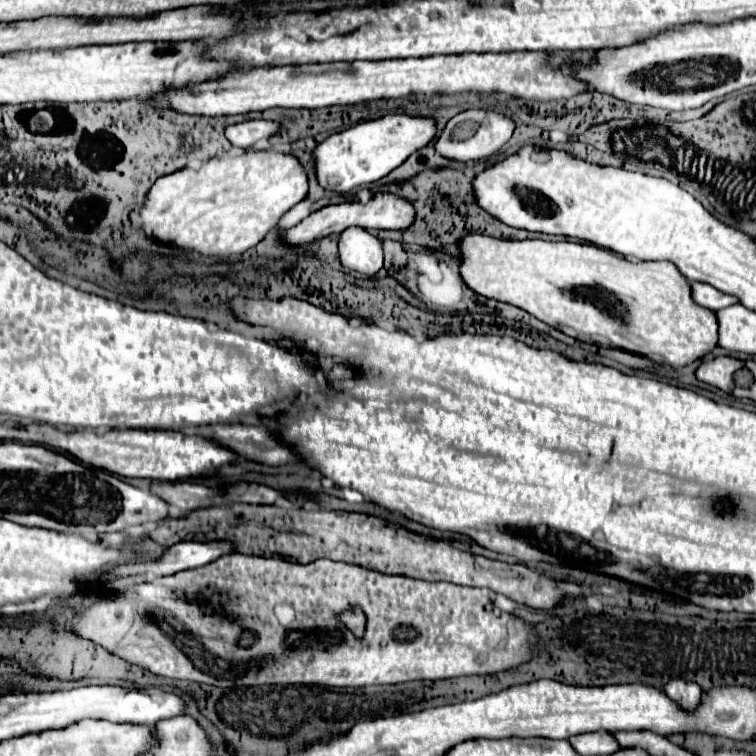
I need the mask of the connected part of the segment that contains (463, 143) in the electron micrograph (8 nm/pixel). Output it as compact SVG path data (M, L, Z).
M471 108L465 112L459 112L457 116L453 116L445 130L439 134L435 148L441 156L449 158L449 160L459 160L459 162L467 162L467 160L479 160L479 158L487 158L491 154L495 154L513 134L515 130L515 122L505 116L499 114L495 110L483 110L483 108Z

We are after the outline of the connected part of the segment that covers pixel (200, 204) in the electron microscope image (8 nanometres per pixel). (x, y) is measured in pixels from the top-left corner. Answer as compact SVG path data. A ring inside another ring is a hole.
M247 150L235 156L211 158L197 170L181 168L173 174L159 178L141 208L141 224L149 238L173 242L205 256L219 258L229 254L243 254L245 250L257 246L277 226L281 216L307 196L307 190L307 172L297 156L285 152Z

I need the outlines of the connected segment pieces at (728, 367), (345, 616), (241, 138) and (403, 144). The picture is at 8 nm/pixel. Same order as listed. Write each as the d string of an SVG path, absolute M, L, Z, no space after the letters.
M723 356L723 358L703 362L697 370L697 380L711 384L711 386L715 386L727 394L733 394L737 388L733 382L733 374L737 370L741 370L741 360Z
M349 608L337 616L353 634L359 638L365 632L365 614L361 608Z
M245 120L241 124L233 124L233 126L225 128L227 140L235 148L243 148L243 150L251 148L261 138L273 136L275 132L277 132L277 124L267 122L267 120Z
M387 114L377 120L359 122L343 132L331 134L325 142L315 148L317 162L317 180L325 190L333 192L351 192L357 186L367 186L371 182L381 180L391 170L401 166L407 156L411 156L417 148L427 146L435 134L435 118L425 116L407 116L407 114Z

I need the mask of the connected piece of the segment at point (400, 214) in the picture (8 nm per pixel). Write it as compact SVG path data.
M377 192L367 204L361 202L343 202L335 206L325 206L313 214L309 214L305 220L301 220L293 228L281 230L281 238L287 244L301 244L301 242L313 242L319 238L325 238L329 234L339 234L349 226L361 226L369 230L405 230L407 224L413 222L413 206L409 200L391 194L391 192Z

